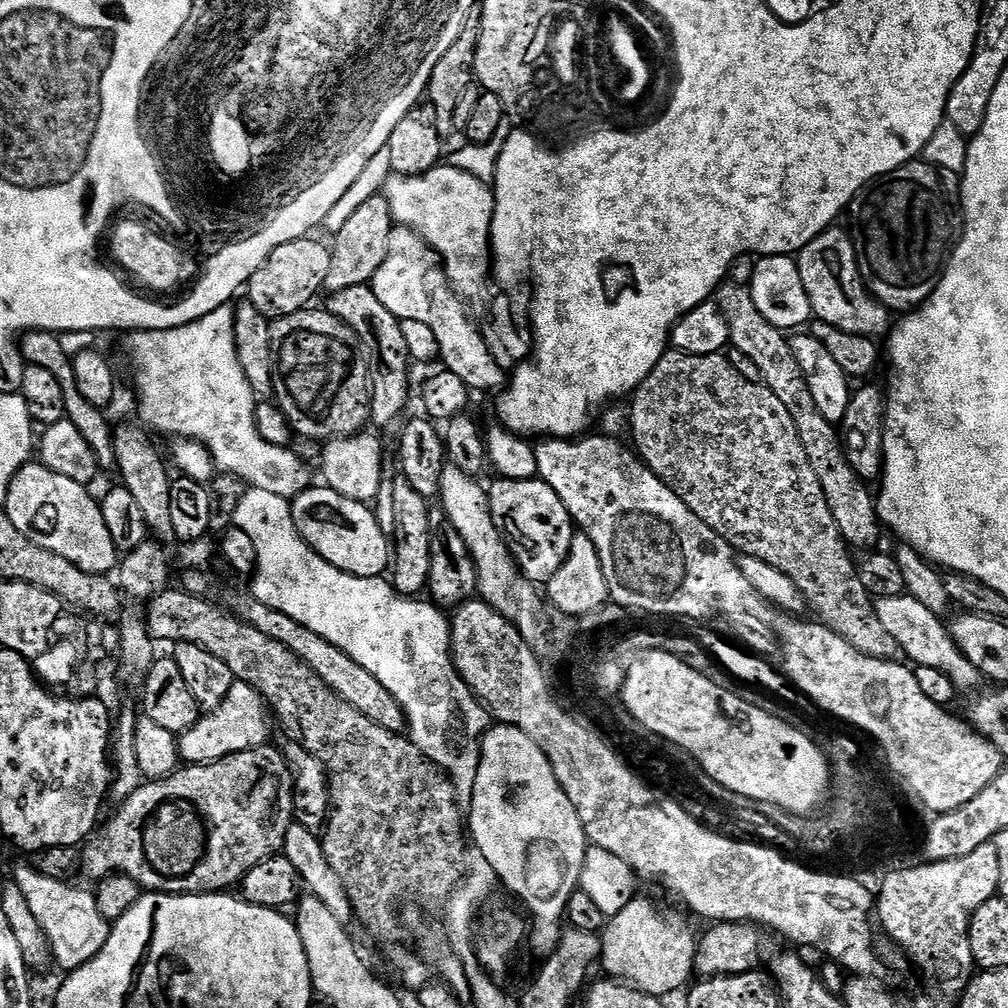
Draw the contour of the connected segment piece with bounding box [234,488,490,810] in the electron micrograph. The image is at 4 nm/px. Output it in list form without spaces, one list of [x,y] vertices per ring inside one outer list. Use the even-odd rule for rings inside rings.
[[[248,488],[238,502],[234,524],[254,538],[256,571],[250,580],[252,596],[272,610],[286,614],[286,618],[294,618],[294,622],[306,626],[306,630],[314,630],[318,638],[326,638],[326,642],[338,646],[338,650],[354,658],[362,670],[374,674],[374,678],[378,678],[378,682],[382,682],[382,686],[394,694],[398,706],[402,706],[406,732],[412,744],[418,746],[425,760],[436,764],[452,781],[461,809],[471,808],[474,782],[478,782],[480,741],[490,727],[490,713],[468,689],[458,674],[456,663],[452,661],[449,617],[427,599],[424,601],[424,598],[400,595],[393,588],[391,579],[384,576],[358,578],[330,566],[330,562],[323,560],[298,534],[292,517],[292,505],[285,497]]]

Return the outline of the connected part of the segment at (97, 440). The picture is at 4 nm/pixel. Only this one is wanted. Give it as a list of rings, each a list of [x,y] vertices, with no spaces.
[[[29,330],[23,333],[22,339],[19,341],[20,353],[24,355],[28,364],[42,366],[42,370],[50,370],[50,374],[54,374],[54,378],[58,378],[58,382],[62,386],[62,394],[66,398],[66,410],[64,411],[66,419],[74,422],[74,426],[78,426],[78,434],[82,434],[82,438],[86,438],[86,442],[90,442],[101,469],[111,469],[116,462],[112,445],[113,425],[108,425],[108,420],[104,417],[107,415],[101,409],[86,402],[86,398],[82,398],[82,394],[78,394],[78,382],[74,382],[72,356],[64,349],[63,342],[56,336],[59,335],[52,330]]]

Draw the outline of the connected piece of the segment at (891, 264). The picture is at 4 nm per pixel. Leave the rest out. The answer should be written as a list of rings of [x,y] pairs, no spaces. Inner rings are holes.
[[[923,162],[905,164],[859,192],[846,216],[852,219],[850,235],[856,245],[856,257],[865,286],[879,304],[896,314],[907,314],[930,299],[940,285],[952,251],[964,232],[964,210],[960,206],[957,177]]]

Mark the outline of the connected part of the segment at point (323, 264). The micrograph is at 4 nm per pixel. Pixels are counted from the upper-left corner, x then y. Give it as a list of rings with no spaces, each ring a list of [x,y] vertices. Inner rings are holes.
[[[305,238],[286,242],[286,246],[278,246],[266,262],[253,274],[246,285],[246,298],[269,321],[278,320],[295,312],[305,311],[308,304],[319,292],[322,292],[326,282],[326,274],[330,274],[330,258],[332,249],[327,243],[319,244],[316,238]]]

